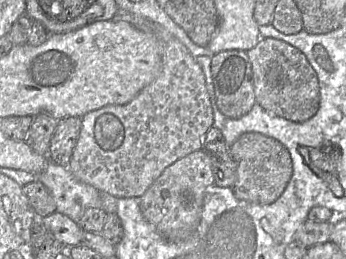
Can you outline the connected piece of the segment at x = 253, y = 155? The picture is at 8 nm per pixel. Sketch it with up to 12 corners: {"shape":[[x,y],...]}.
{"shape":[[257,132],[233,143],[237,199],[269,205],[293,175],[282,143]]}

